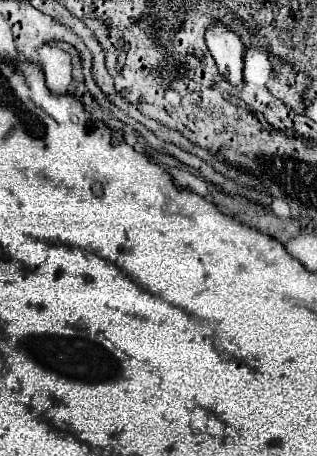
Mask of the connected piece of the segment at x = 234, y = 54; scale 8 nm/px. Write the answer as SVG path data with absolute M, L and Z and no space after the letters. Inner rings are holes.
M212 22L206 30L206 46L214 56L222 76L234 84L242 84L242 66L244 66L244 44L236 32L232 32L222 22Z

